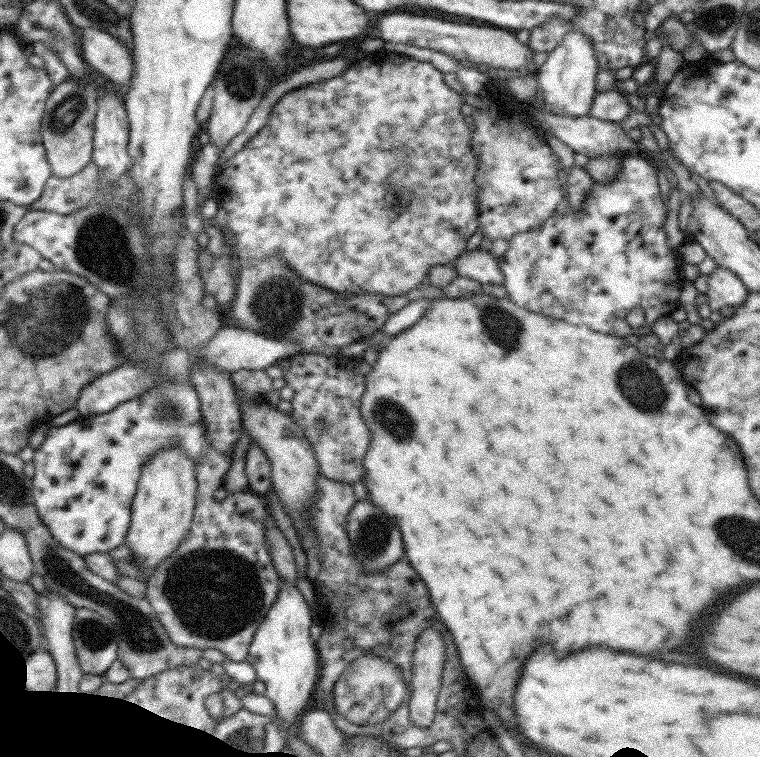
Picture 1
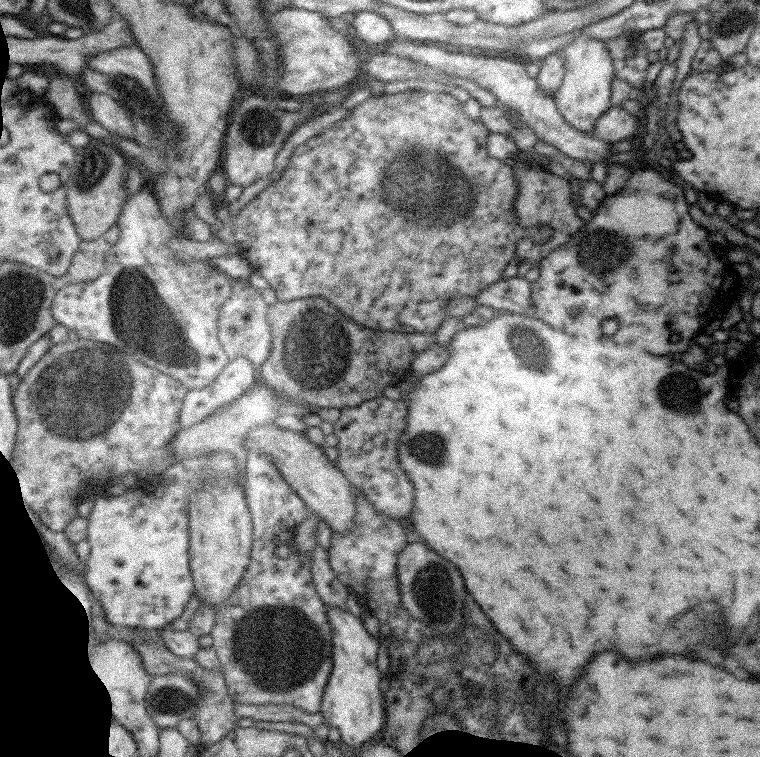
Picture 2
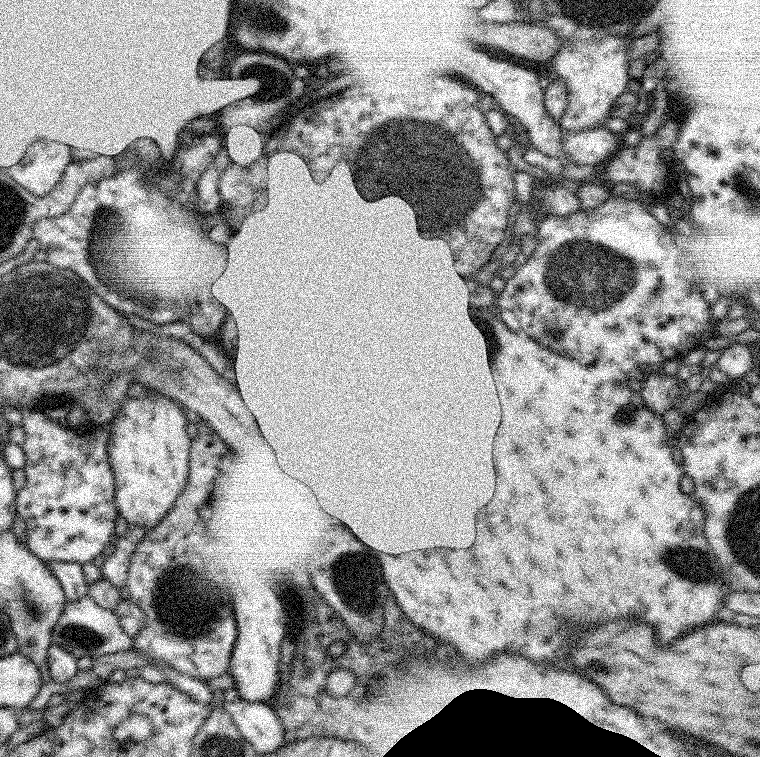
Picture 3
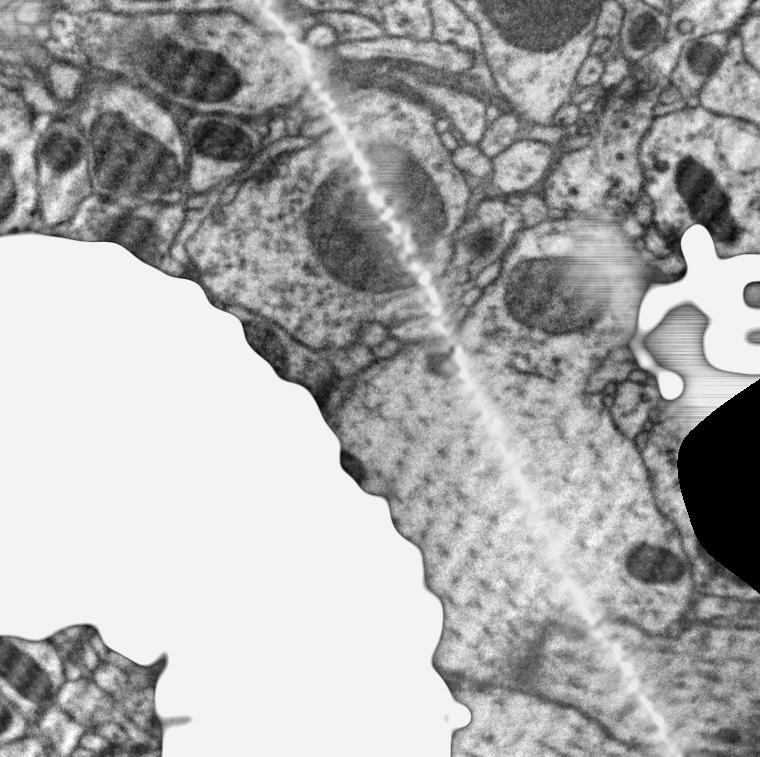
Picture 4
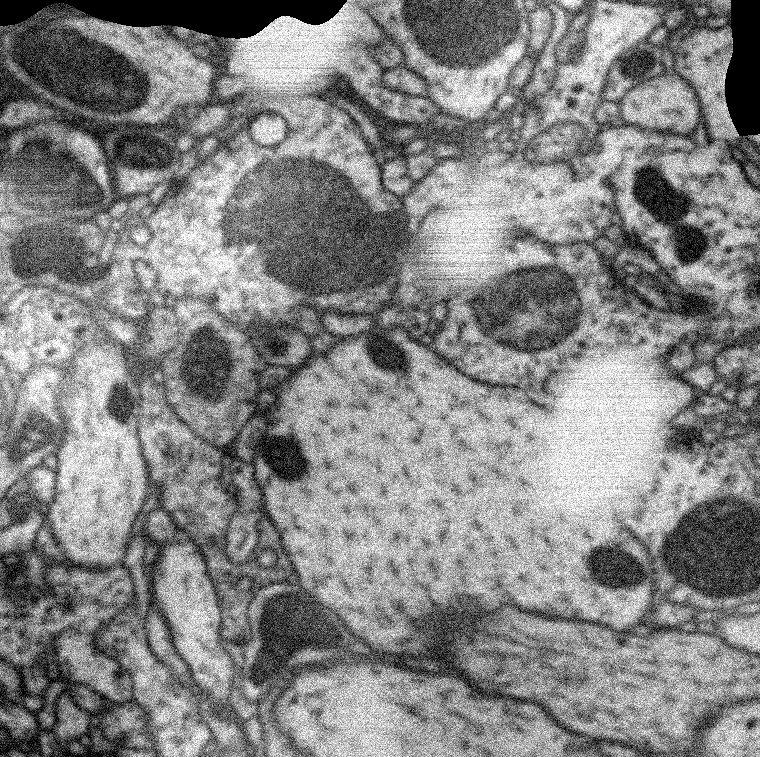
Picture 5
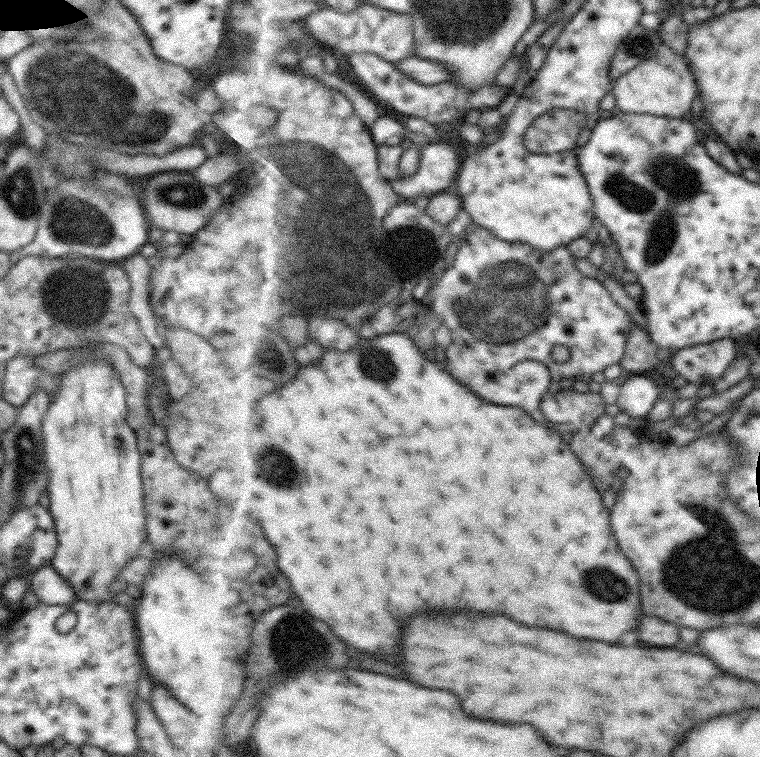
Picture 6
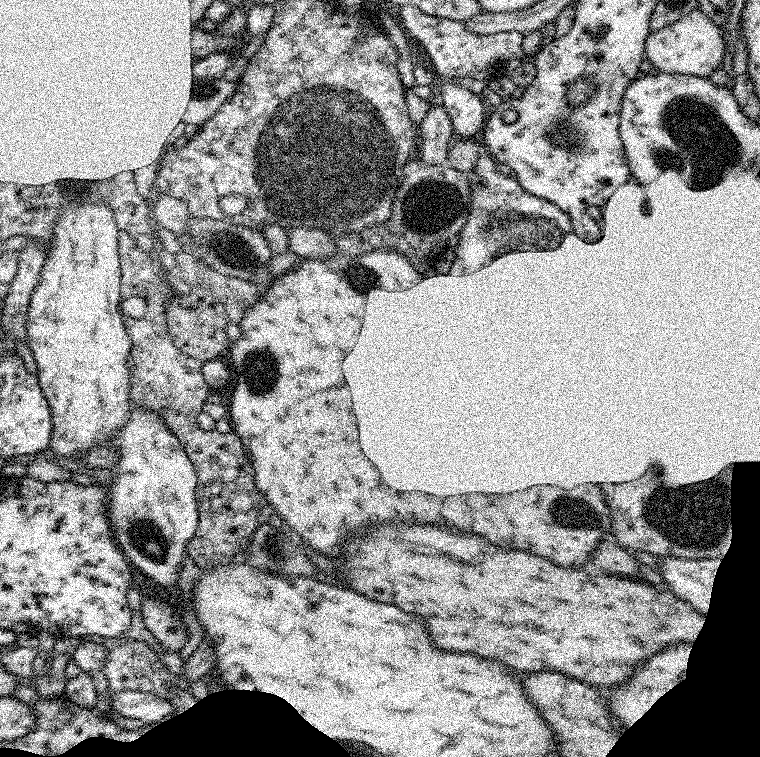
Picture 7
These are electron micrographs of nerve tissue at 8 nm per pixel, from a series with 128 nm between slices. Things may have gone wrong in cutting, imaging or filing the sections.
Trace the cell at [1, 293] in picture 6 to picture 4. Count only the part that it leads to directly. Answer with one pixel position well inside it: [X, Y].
[135, 244]

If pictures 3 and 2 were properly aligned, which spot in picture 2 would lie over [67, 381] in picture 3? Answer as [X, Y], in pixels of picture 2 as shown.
[117, 450]

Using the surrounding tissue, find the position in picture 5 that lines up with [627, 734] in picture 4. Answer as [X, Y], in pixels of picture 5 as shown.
[594, 726]

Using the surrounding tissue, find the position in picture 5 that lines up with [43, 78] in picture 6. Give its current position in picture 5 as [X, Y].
[15, 37]

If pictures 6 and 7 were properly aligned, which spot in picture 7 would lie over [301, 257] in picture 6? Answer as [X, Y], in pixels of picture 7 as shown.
[301, 175]

